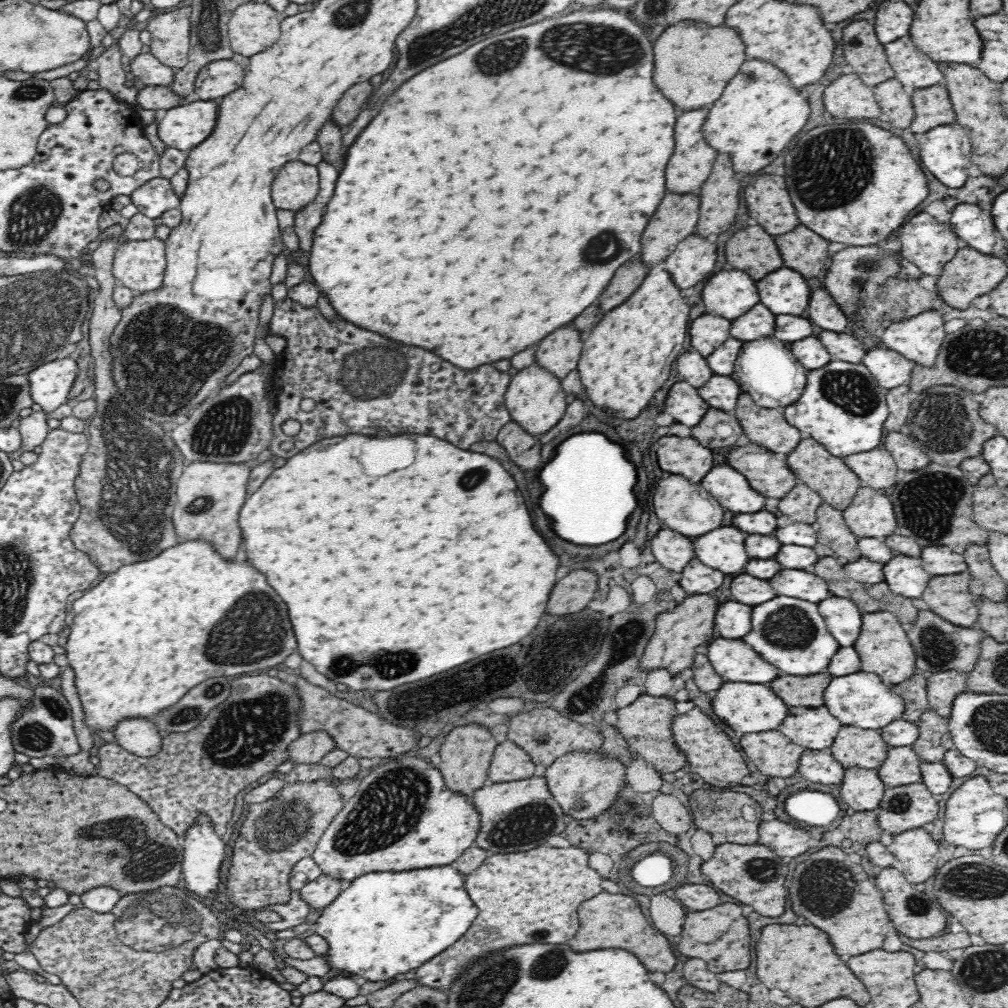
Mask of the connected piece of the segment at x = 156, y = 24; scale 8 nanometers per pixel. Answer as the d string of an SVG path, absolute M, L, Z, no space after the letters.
M189 5L171 12L158 11L142 26L152 35L150 54L172 70L180 70L188 63L190 16Z

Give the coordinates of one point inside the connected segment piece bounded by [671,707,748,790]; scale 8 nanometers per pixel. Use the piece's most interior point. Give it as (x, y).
(710, 753)

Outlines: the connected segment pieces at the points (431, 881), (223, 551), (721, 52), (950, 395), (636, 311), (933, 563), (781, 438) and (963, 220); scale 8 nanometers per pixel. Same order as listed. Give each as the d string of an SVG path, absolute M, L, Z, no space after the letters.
M452 865L406 872L376 871L356 878L329 906L321 910L318 921L310 927L314 935L322 936L327 941L328 951L324 956L329 970L339 970L338 975L354 978L361 983L384 982L391 978L398 979L448 950L466 934L478 915L477 907L464 888L465 878Z
M194 462L177 482L173 526L180 542L206 541L224 560L234 560L242 534L238 526L239 512L246 498L246 484L251 471L246 464L212 464Z
M680 21L665 28L654 44L654 82L658 90L682 112L712 105L739 72L745 55L745 44L736 30L718 25L710 27L696 21Z
M952 385L930 386L918 394L910 404L907 416L906 431L914 439L914 444L924 451L931 462L942 464L942 466L958 466L966 458L979 456L982 452L982 444L994 436L1000 434L996 426L985 422L979 413L979 402L977 394L970 394L964 388Z
M662 266L646 275L640 288L586 336L578 372L588 398L624 420L636 418L648 400L664 386L688 334L688 312L680 290Z
M928 546L922 550L922 566L930 576L958 574L967 568L965 556L956 554L946 546Z
M743 391L733 412L751 442L776 454L790 454L803 439L801 433L784 418L786 408L764 409Z
M958 204L952 209L949 224L968 246L991 254L996 228L992 228L994 224L990 212L978 208L978 205Z

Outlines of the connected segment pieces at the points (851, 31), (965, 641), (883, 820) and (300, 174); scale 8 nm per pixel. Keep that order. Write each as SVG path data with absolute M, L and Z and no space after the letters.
M866 20L852 22L844 28L844 58L865 85L874 87L894 78L894 69L887 61L883 44L874 34L874 26Z
M930 609L918 612L916 620L906 628L912 647L916 650L916 668L936 673L956 670L970 674L981 653L981 642L985 632L978 625L962 627L944 620Z
M921 782L887 787L879 802L876 818L881 829L894 836L933 822L938 812L937 800Z
M300 160L287 162L272 183L272 201L277 210L298 211L318 194L317 166Z

